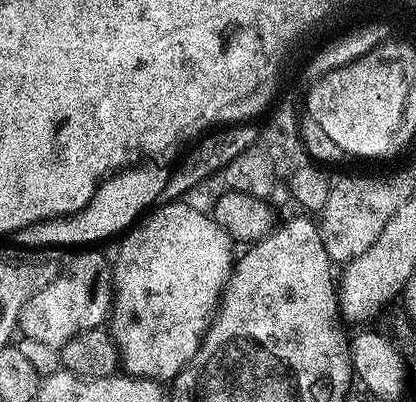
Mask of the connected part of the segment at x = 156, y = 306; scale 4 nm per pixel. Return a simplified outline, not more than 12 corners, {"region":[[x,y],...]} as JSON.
{"region":[[159,203],[121,237],[114,328],[170,382],[236,263],[209,211]]}

